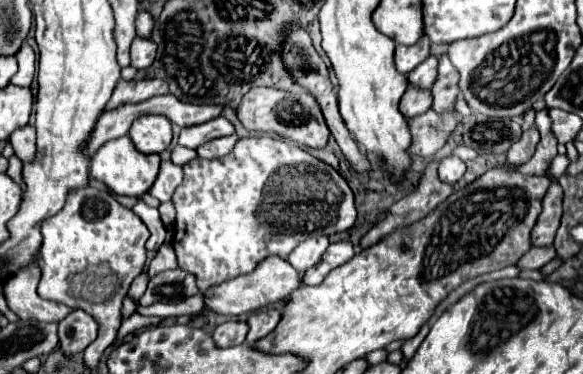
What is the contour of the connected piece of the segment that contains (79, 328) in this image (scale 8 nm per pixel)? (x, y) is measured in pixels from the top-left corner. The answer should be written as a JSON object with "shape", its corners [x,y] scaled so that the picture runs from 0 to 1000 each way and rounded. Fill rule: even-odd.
{"shape":[[[123,829],[99,866],[99,898],[103,898],[103,941],[113,957],[123,957],[134,941],[144,941],[148,925],[165,909],[168,872],[165,856],[144,829]]]}

